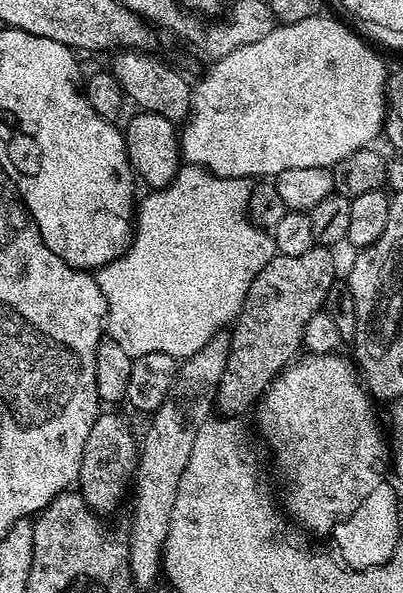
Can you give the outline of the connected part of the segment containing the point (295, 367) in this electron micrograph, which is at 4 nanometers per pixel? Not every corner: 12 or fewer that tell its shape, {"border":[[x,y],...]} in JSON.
{"border":[[302,355],[257,428],[309,532],[343,516],[341,468],[386,463],[354,361]]}

